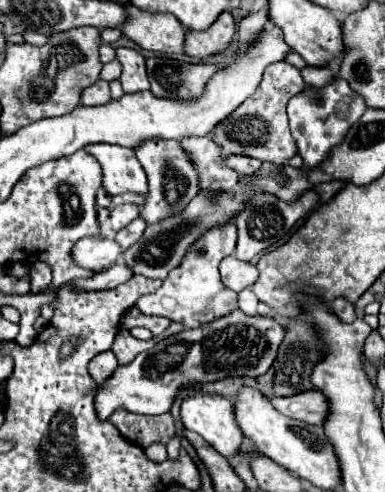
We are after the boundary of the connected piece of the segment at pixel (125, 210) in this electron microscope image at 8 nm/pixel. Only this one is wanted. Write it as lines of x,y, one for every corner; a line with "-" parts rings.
119,205
119,207
113,207
111,213
109,213
109,219
113,223
113,231
119,231
119,229
127,227
137,217
139,217
139,207
137,205

